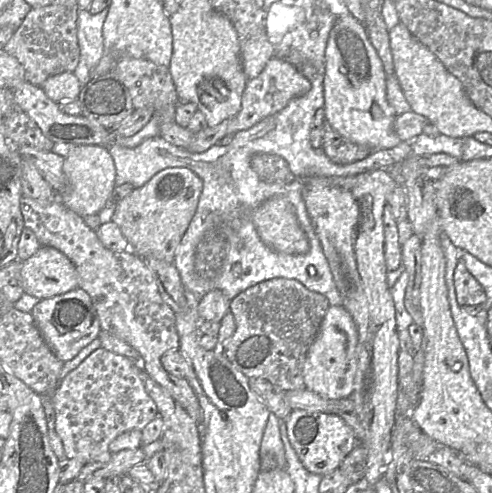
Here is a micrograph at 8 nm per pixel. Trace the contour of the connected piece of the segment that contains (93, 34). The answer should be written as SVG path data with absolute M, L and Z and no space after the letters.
M107 9L98 14L90 14L79 10L77 16L77 41L79 60L72 72L82 86L91 80L91 72L103 54L103 24L107 17Z

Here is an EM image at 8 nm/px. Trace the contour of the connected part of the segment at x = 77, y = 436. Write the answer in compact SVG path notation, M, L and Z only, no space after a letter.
M99 348L71 371L52 395L56 414L55 431L60 437L66 459L76 459L87 464L110 453L110 443L119 435L131 430L141 431L158 416L153 399L147 394L143 380L142 365L129 358Z

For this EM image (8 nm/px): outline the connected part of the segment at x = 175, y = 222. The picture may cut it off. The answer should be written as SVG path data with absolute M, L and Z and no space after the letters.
M183 167L164 169L115 204L111 222L119 226L129 243L129 250L136 255L173 262L176 249L195 215L202 189L202 179L192 170Z

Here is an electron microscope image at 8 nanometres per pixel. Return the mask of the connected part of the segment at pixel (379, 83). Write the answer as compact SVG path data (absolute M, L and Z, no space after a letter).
M351 13L334 24L324 55L324 105L326 123L347 140L374 150L397 146L396 115L387 101L386 74L365 26Z

